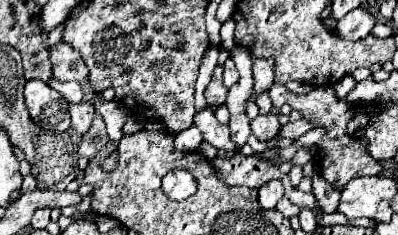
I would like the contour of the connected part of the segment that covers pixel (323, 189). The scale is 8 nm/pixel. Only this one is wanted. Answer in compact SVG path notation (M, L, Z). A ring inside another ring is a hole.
M319 174L313 176L313 194L317 198L317 204L321 206L323 212L337 212L337 206L339 206L339 192L333 190L327 180L321 180Z

